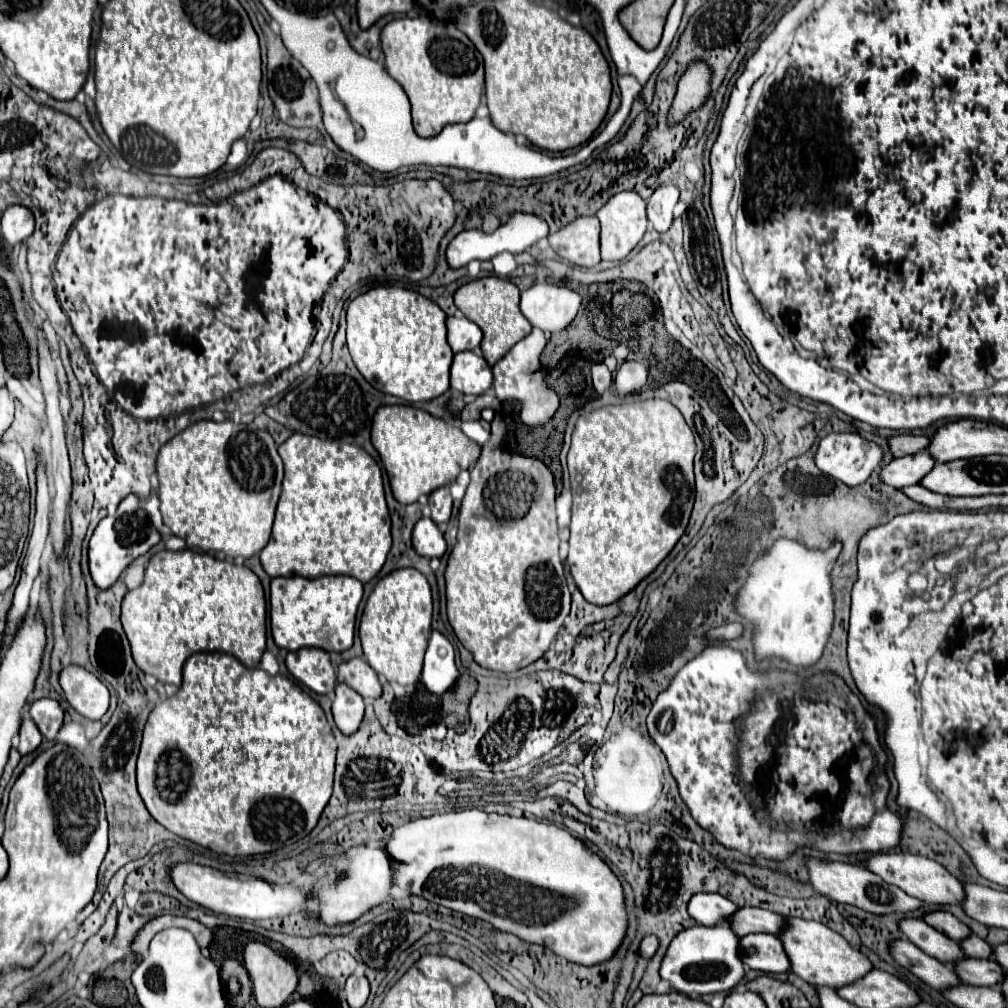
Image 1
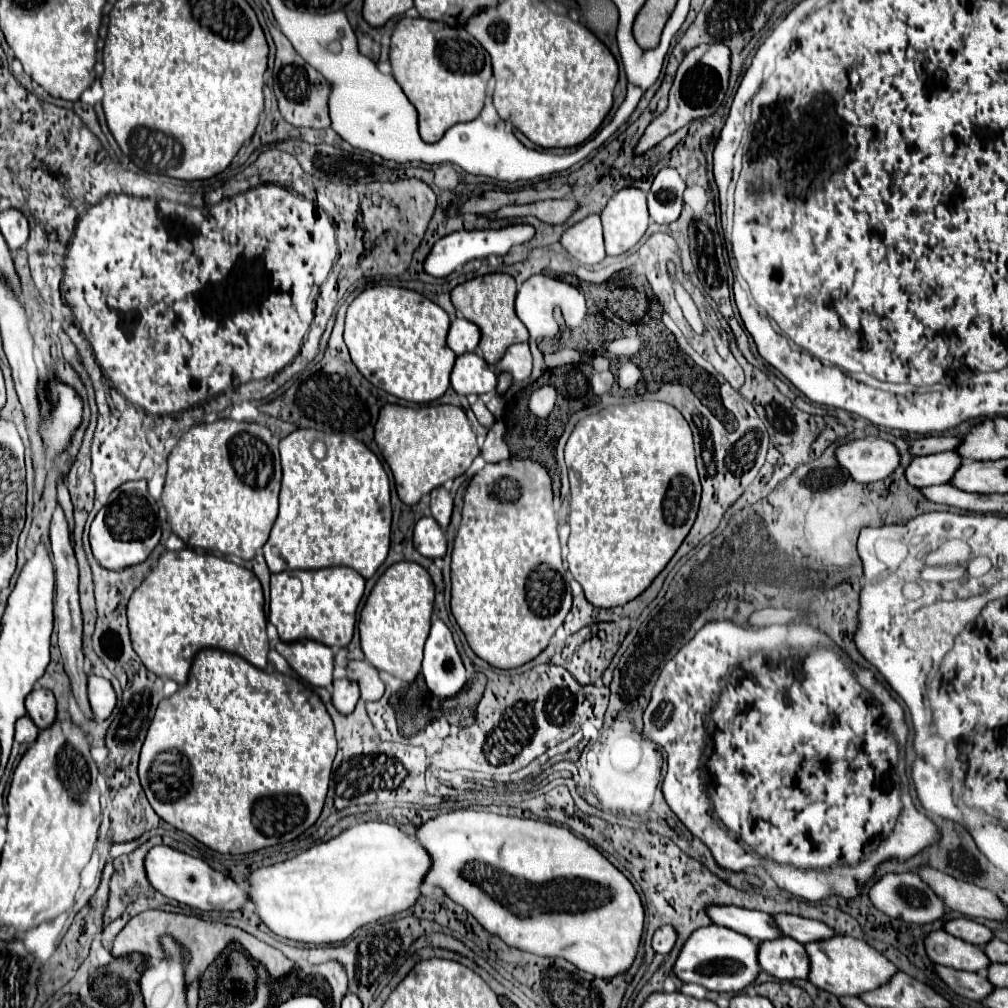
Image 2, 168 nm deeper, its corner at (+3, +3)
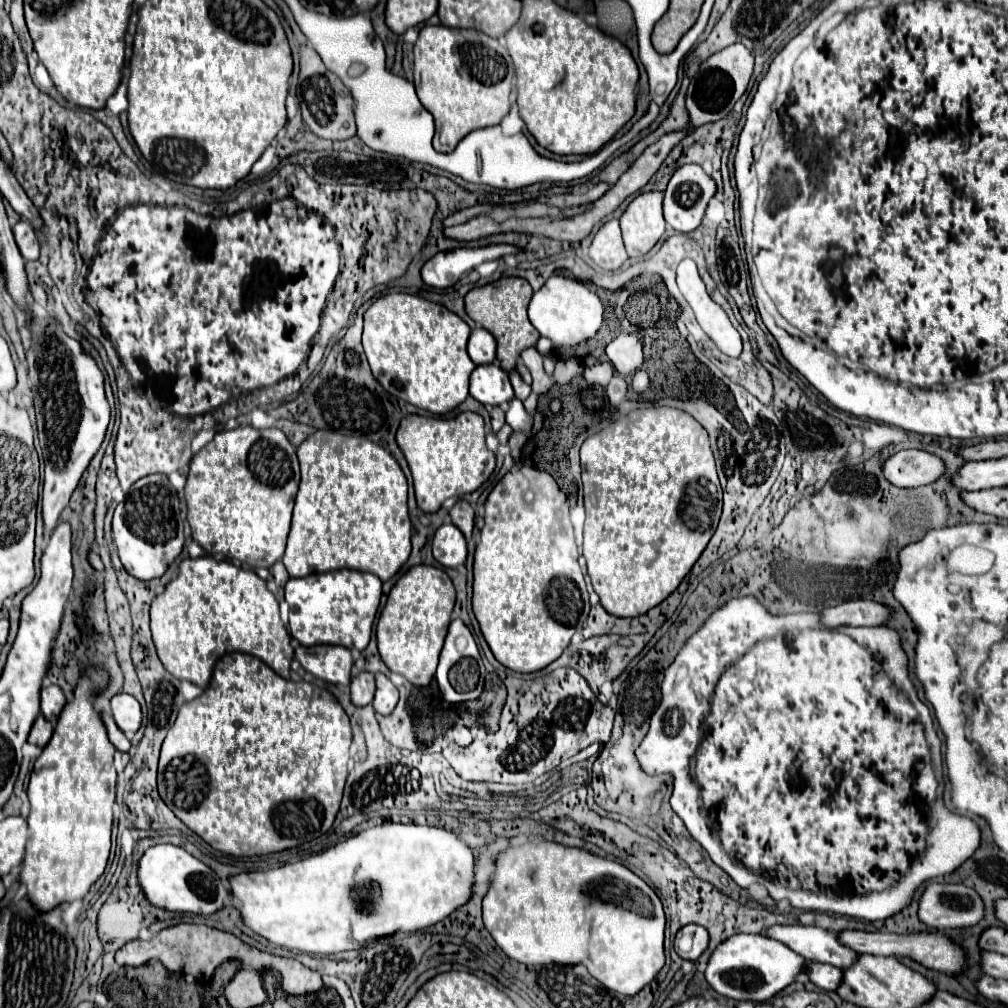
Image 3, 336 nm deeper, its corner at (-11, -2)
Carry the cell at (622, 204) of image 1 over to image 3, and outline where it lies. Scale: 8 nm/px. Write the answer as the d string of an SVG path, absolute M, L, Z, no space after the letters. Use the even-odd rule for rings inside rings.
M644 192L636 196L620 216L620 228L628 256L650 252L666 230L662 192Z

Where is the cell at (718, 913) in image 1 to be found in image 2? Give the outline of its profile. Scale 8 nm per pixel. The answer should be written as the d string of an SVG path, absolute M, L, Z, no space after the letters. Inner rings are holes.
M712 905L706 911L716 925L734 929L734 931L738 931L758 943L782 937L780 927L776 925L776 921L770 913L750 911L750 909L742 909L742 907L734 907L734 905L732 907Z

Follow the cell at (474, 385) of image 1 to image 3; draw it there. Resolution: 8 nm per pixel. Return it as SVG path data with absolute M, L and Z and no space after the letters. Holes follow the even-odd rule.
M482 364L470 376L470 396L484 406L498 406L514 398L508 374L498 364Z

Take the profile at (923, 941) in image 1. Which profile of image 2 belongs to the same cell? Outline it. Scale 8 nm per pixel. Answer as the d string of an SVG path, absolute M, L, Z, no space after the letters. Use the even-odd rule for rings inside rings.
M944 929L934 931L926 937L926 953L934 963L962 969L962 971L986 973L990 967L990 959L984 953L984 947L970 945L970 943L946 933Z

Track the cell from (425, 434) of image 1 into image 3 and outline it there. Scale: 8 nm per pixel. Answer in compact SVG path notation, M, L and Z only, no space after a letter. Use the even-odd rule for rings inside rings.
M462 412L452 420L410 414L402 418L396 442L410 466L416 502L424 512L436 512L446 498L474 492L488 480L496 464L494 454L486 446L484 420L474 412Z

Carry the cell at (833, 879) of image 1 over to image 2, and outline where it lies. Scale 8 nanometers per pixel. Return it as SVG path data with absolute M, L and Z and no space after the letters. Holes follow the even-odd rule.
M886 873L882 879L878 879L872 885L870 899L882 913L904 919L908 923L916 923L916 925L934 923L934 921L942 919L946 913L946 905L942 903L942 899L938 895L934 895L934 891L930 891L930 887L926 887L926 883L922 883L922 877L918 877L918 873L902 873L902 875Z

